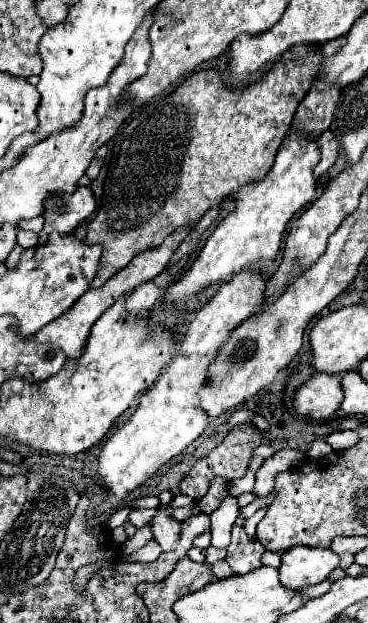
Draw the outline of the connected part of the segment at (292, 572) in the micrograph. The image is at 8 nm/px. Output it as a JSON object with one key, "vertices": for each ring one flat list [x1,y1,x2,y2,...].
{"vertices":[[292,546,282,554,282,564,278,568,280,582,288,588,302,588,308,584,320,584,338,566,340,558,332,550]]}

